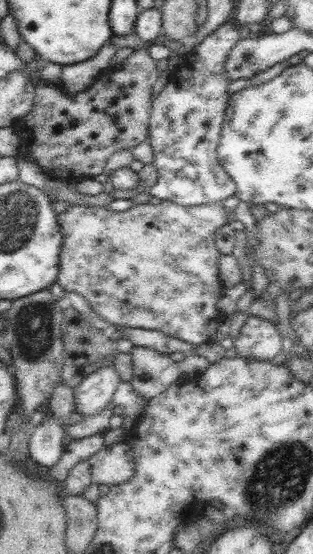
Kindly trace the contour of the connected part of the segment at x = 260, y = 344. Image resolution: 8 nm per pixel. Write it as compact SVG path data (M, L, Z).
M252 315L248 316L238 337L234 339L239 356L258 361L271 361L285 345L272 320Z

